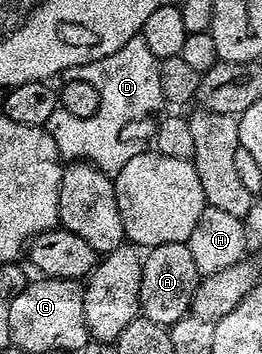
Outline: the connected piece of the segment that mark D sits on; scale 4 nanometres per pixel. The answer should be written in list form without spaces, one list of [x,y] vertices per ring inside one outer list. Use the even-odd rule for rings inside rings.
[[[139,36],[127,40],[119,52],[111,52],[111,56],[103,56],[103,60],[77,67],[75,77],[87,80],[87,84],[95,87],[95,92],[99,92],[101,107],[90,118],[75,118],[60,108],[51,112],[51,120],[47,120],[45,129],[51,140],[55,140],[55,148],[62,159],[84,160],[99,167],[104,174],[116,176],[123,164],[127,164],[127,160],[131,160],[135,153],[134,147],[129,147],[121,139],[121,133],[132,122],[155,113],[165,102],[163,88],[160,87],[160,67],[155,52],[147,48],[147,40]]]

